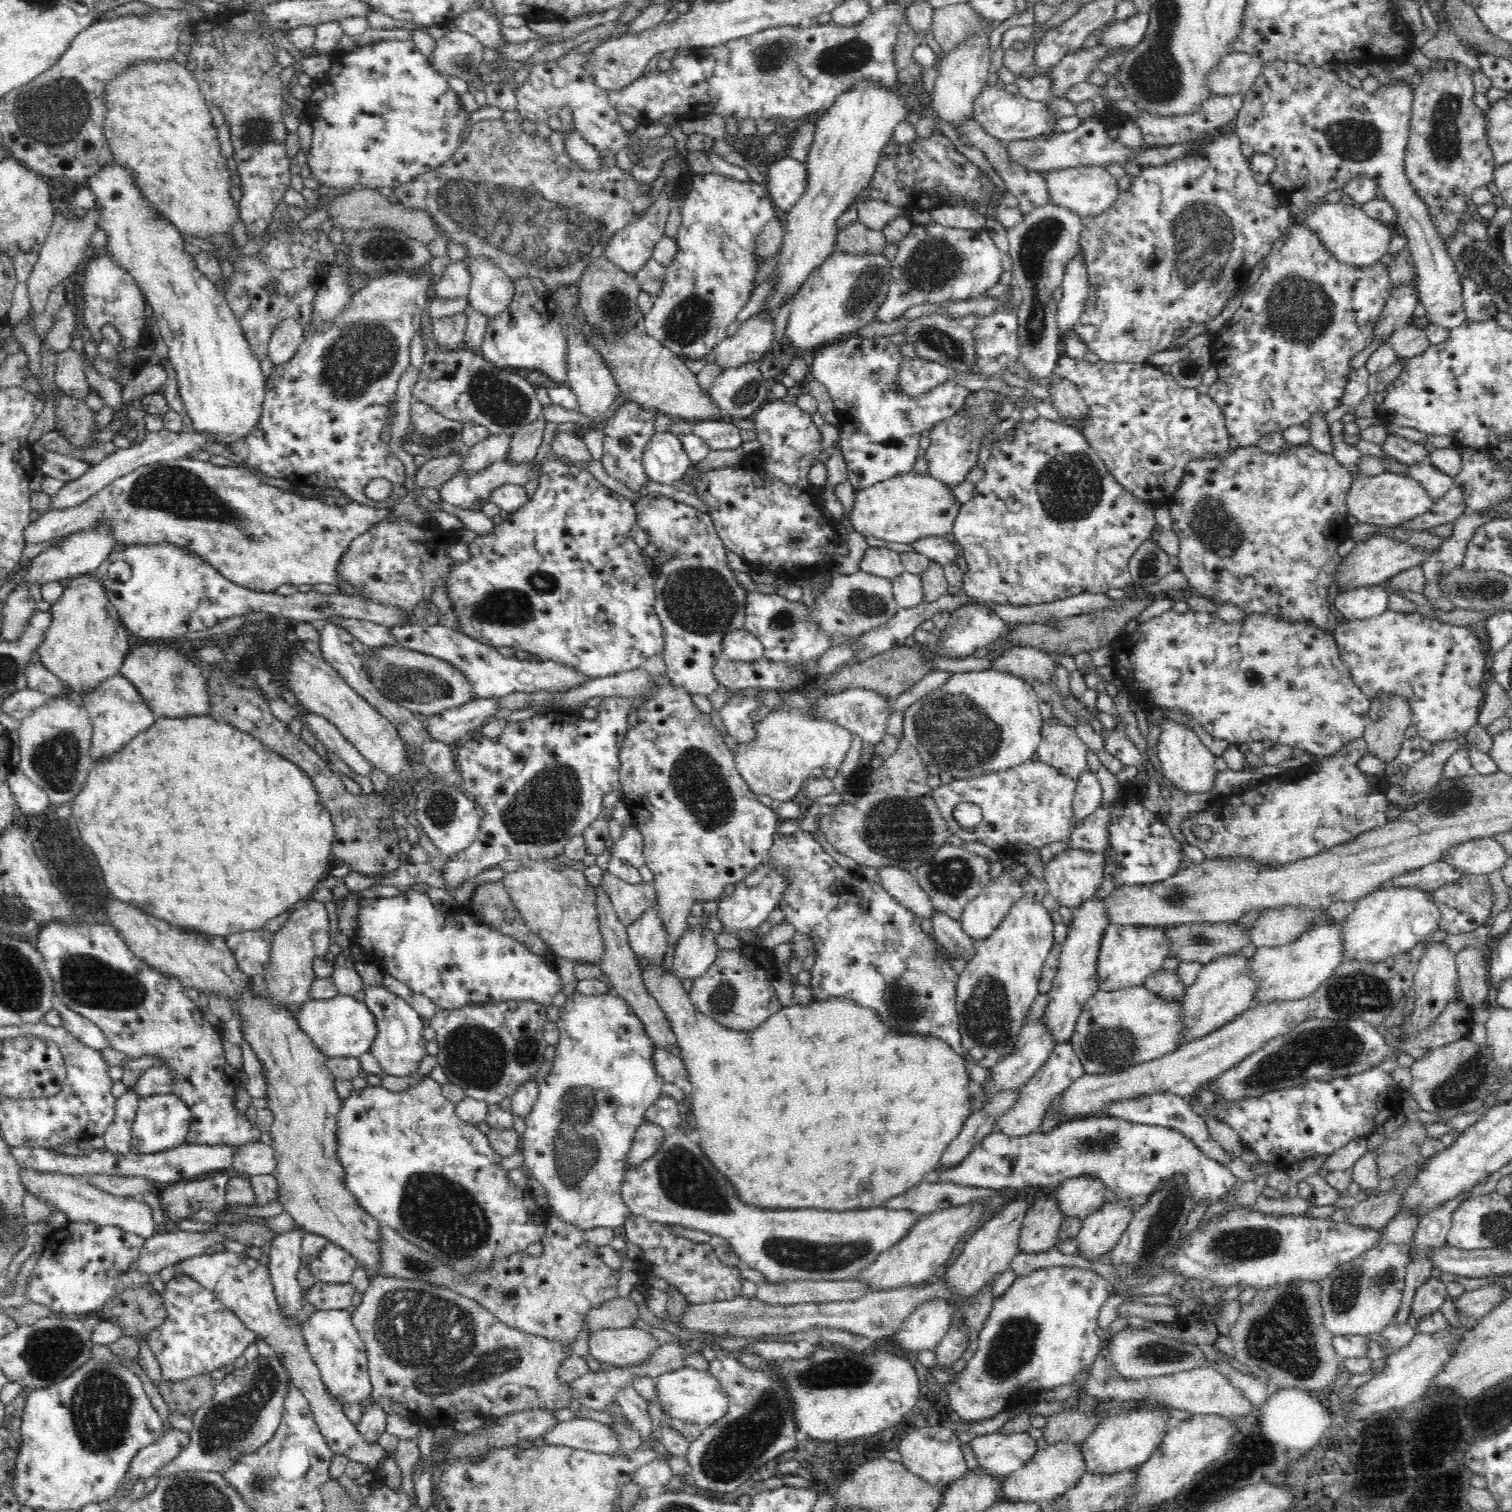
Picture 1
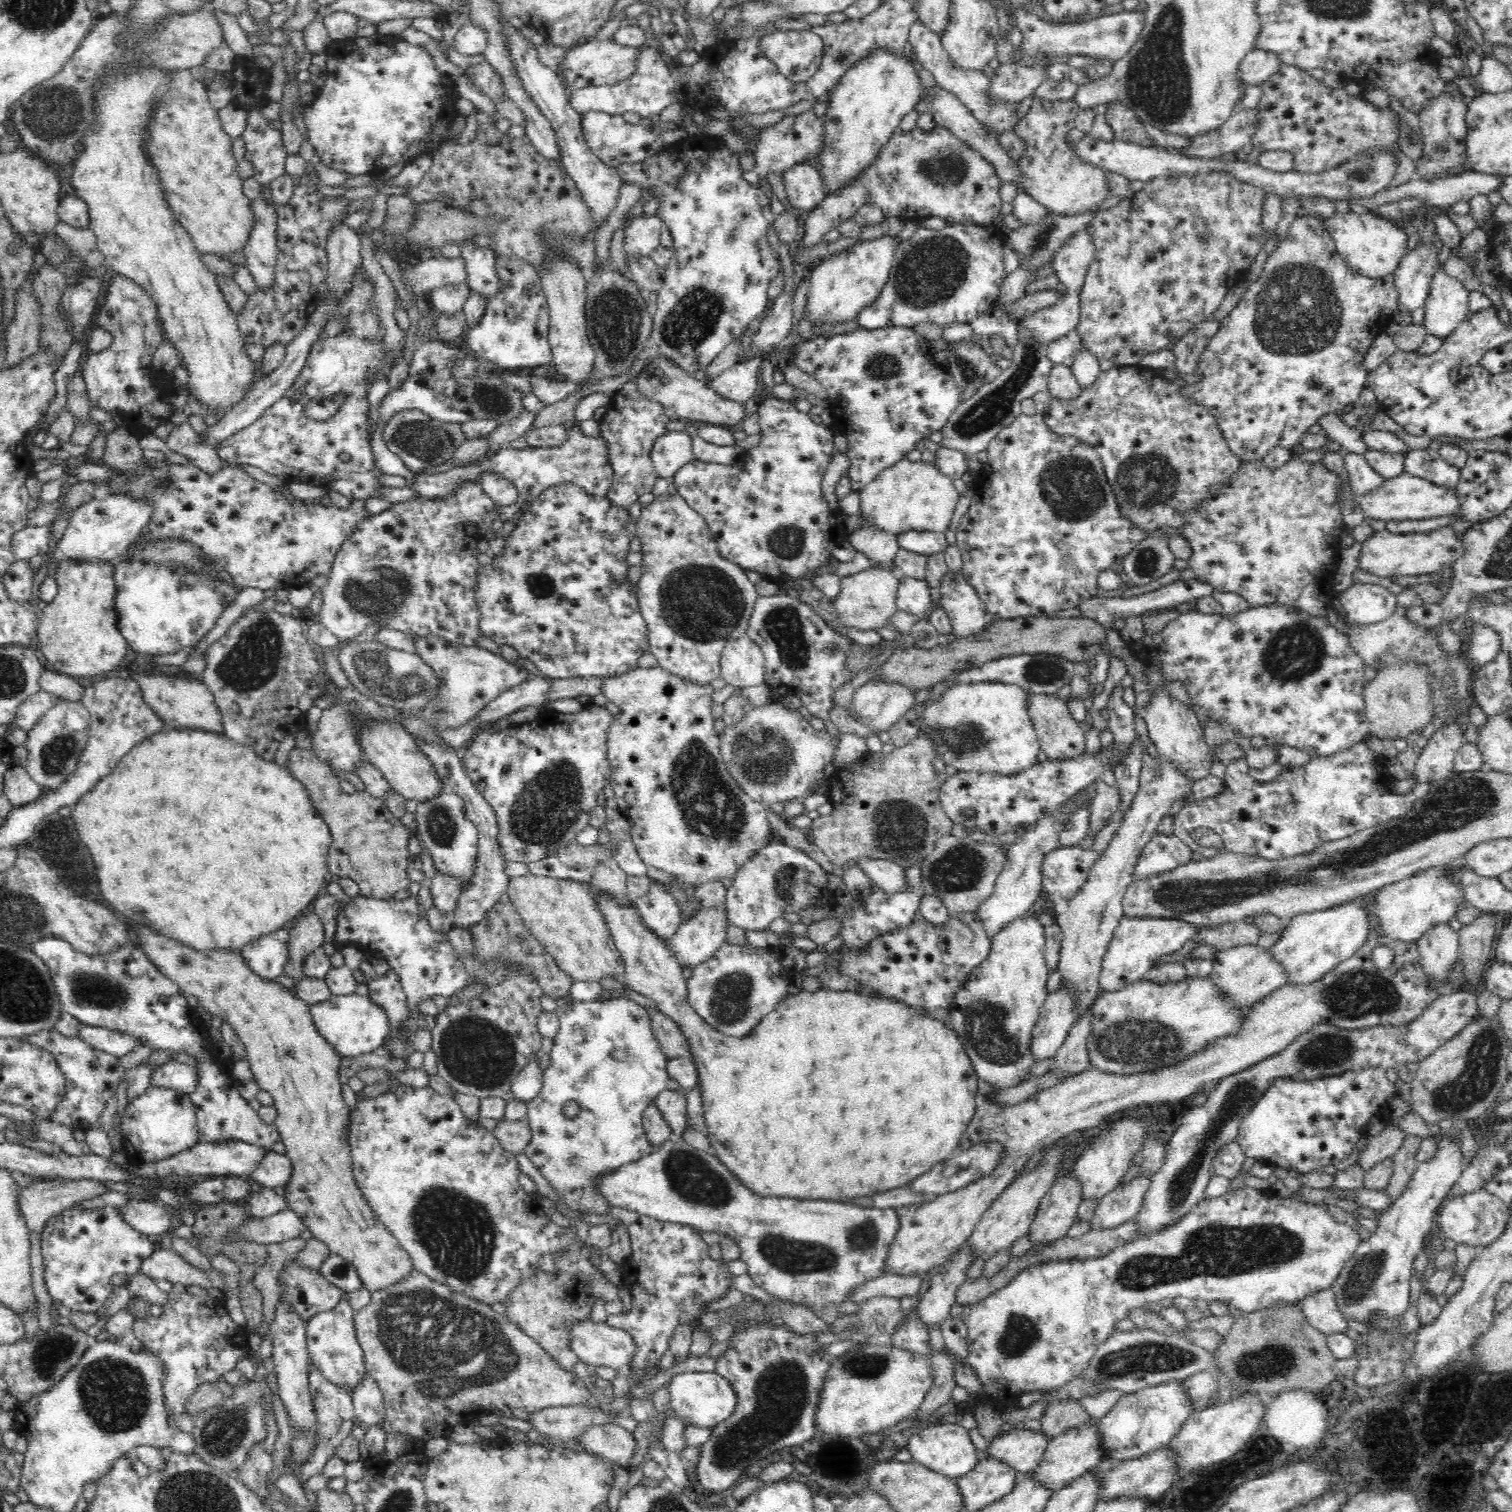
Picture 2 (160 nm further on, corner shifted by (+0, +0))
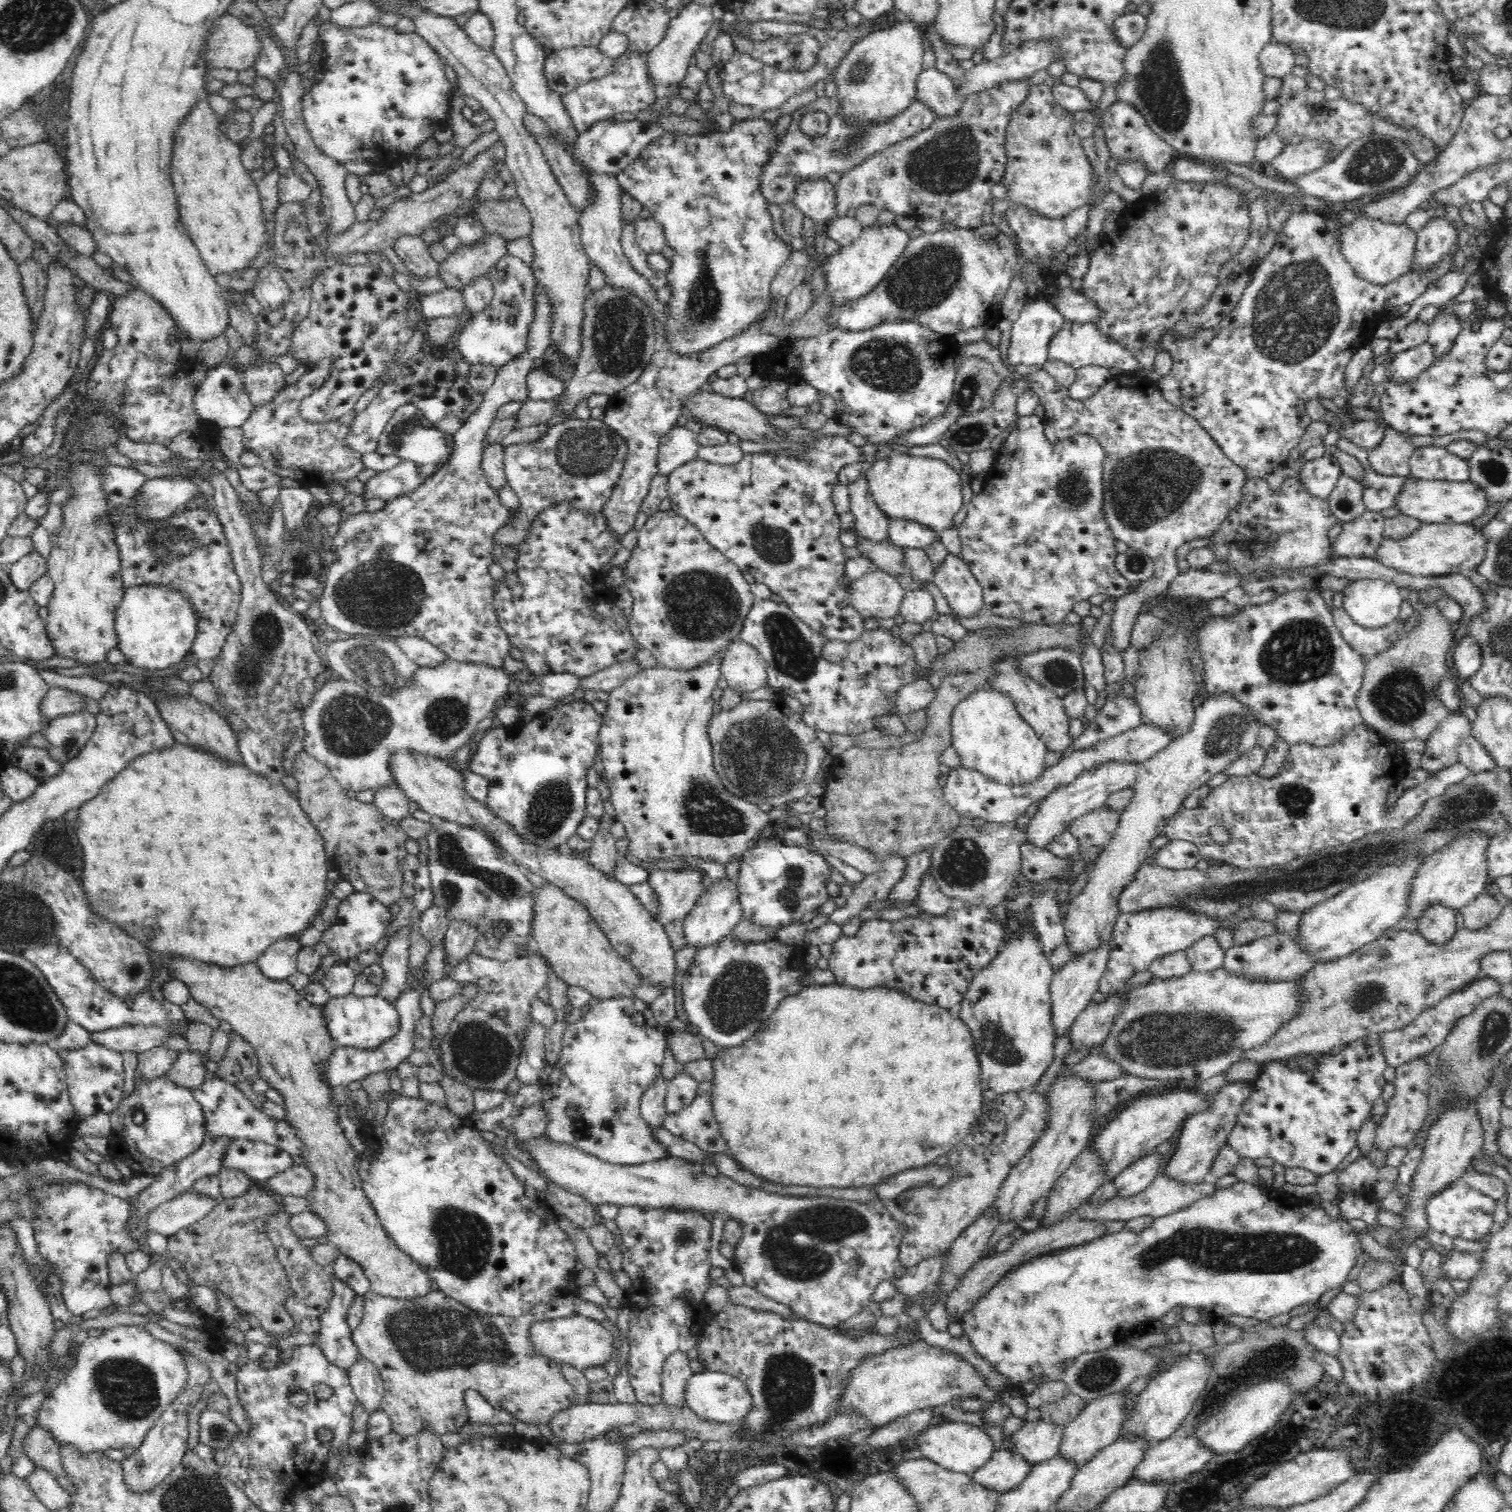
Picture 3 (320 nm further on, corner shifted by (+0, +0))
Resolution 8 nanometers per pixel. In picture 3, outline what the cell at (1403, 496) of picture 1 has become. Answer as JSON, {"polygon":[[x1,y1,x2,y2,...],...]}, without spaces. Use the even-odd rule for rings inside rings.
{"polygon":[[1412,476,1405,478,1393,506,1400,514,1417,518,1425,524,1472,524,1488,508,1484,493,1474,482,1433,481]]}

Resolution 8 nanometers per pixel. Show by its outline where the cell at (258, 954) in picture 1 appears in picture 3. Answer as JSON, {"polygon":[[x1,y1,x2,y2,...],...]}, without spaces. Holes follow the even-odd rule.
{"polygon":[[297,937,276,939,257,958,261,973,272,980,284,981,297,971,301,944]]}

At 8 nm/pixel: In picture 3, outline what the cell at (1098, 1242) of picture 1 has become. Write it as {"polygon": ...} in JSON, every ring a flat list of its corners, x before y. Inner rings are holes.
{"polygon":[[1156,1151,1130,1165,1113,1180,1115,1196,1119,1198,1137,1197,1142,1194,1158,1174,1161,1174,1161,1154]]}

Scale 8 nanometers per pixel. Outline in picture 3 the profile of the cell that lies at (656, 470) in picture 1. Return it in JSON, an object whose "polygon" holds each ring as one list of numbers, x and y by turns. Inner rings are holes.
{"polygon":[[676,426,667,432,659,442,658,464,659,474,668,476,680,465,697,457,700,443,697,434,685,426]]}

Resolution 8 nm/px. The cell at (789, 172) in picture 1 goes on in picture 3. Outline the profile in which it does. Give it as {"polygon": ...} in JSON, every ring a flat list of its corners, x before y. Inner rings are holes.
{"polygon":[[824,177,800,179,794,187,792,202,808,215,816,226,822,226,834,212,834,185]]}

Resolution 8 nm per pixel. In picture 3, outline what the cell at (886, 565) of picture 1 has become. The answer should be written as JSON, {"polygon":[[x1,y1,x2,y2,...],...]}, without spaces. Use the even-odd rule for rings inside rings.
{"polygon":[[861,475,855,481,851,480,848,489,850,489,850,511,854,515,856,536,876,544,882,544,884,540,889,542,890,521,870,496,866,475]]}

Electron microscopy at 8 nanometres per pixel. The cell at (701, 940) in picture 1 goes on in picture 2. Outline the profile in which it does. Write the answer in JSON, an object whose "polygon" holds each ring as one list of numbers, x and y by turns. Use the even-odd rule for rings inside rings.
{"polygon":[[725,905,718,908,705,906,682,923,668,943,673,955,684,968,696,968,702,962,714,958,714,954,726,943]]}

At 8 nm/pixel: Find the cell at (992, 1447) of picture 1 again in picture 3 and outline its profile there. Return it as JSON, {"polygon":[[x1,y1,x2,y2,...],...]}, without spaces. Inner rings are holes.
{"polygon":[[1042,1419,1025,1421,1020,1430,1004,1439,1003,1448,1019,1454,1028,1465,1037,1465,1059,1454,1064,1429,1059,1424,1050,1424]]}

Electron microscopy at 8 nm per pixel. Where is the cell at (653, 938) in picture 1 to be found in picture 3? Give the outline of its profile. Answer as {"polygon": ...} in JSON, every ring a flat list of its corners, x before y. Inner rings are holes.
{"polygon":[[650,870,647,880,657,896,657,921,662,926,668,926,676,920,683,921,687,914,696,906,698,897,703,890,703,876,700,872,688,870]]}

